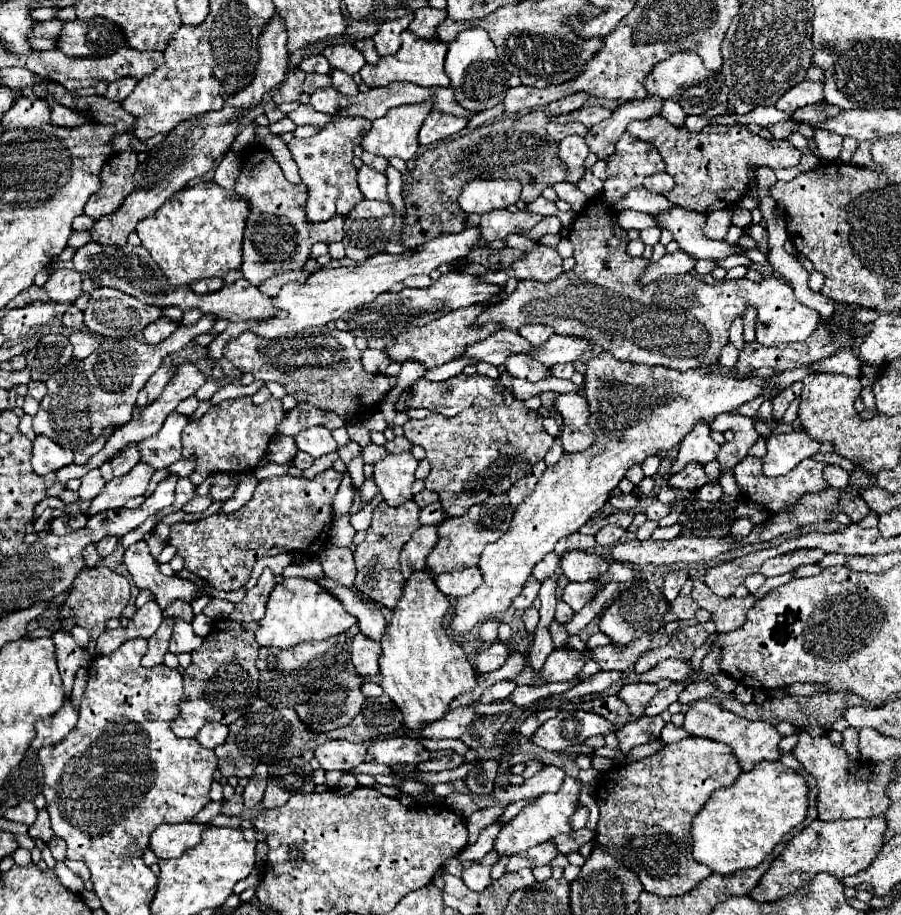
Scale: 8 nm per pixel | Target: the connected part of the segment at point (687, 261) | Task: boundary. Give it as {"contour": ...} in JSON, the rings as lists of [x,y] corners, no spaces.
{"contour":[[[676,250],[674,254],[662,256],[658,262],[650,262],[644,276],[642,276],[642,284],[648,284],[648,282],[656,280],[662,274],[686,274],[686,272],[692,272],[694,264],[696,264],[696,260],[690,254],[686,254],[682,250]]]}

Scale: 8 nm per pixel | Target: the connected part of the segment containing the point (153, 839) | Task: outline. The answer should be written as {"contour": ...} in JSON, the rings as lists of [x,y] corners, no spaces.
{"contour":[[[162,824],[150,836],[150,848],[158,858],[178,858],[186,848],[194,848],[202,840],[202,832],[210,824]]]}

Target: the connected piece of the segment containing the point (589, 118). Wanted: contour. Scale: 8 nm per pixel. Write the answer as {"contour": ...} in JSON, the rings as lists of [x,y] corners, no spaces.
{"contour":[[[586,106],[586,108],[580,108],[580,110],[570,112],[570,116],[550,116],[550,122],[560,122],[560,124],[564,124],[564,122],[576,122],[576,120],[578,120],[578,122],[582,122],[584,126],[592,128],[592,126],[600,124],[602,120],[606,120],[606,118],[610,118],[610,116],[612,116],[612,112],[606,110],[606,108]]]}

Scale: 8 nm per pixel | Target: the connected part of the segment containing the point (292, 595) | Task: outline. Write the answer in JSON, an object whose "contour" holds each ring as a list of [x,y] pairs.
{"contour":[[[282,578],[270,594],[266,614],[260,620],[260,628],[256,630],[256,642],[260,646],[292,648],[300,642],[326,640],[336,636],[356,622],[358,620],[344,610],[344,604],[316,582],[306,578]]]}

